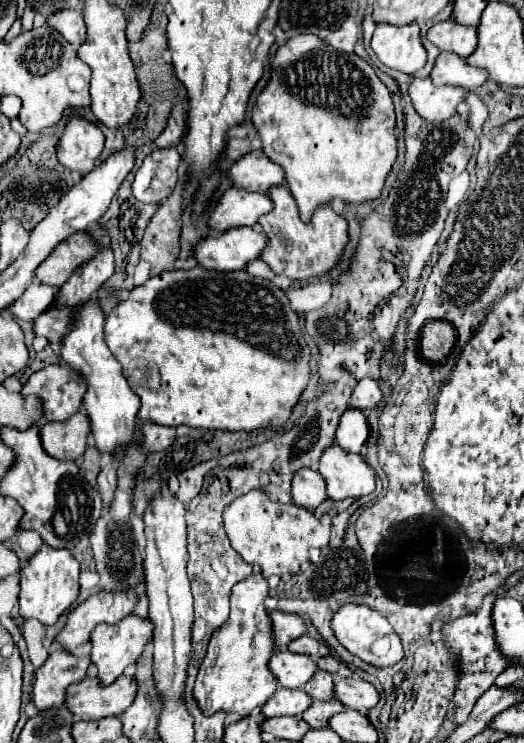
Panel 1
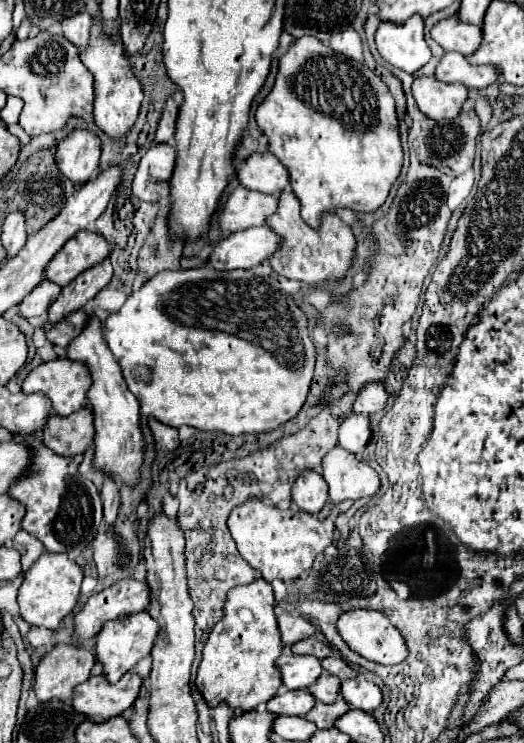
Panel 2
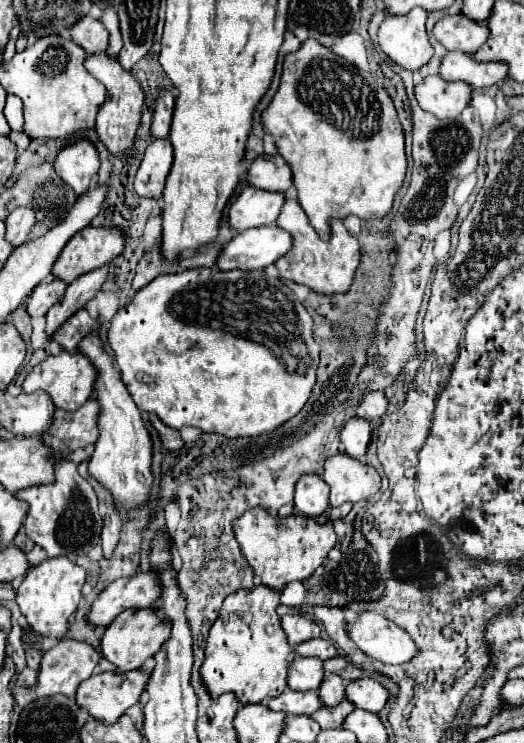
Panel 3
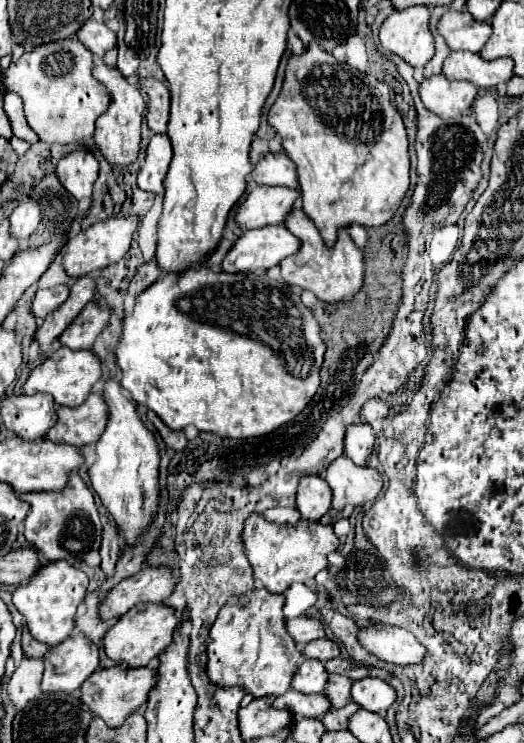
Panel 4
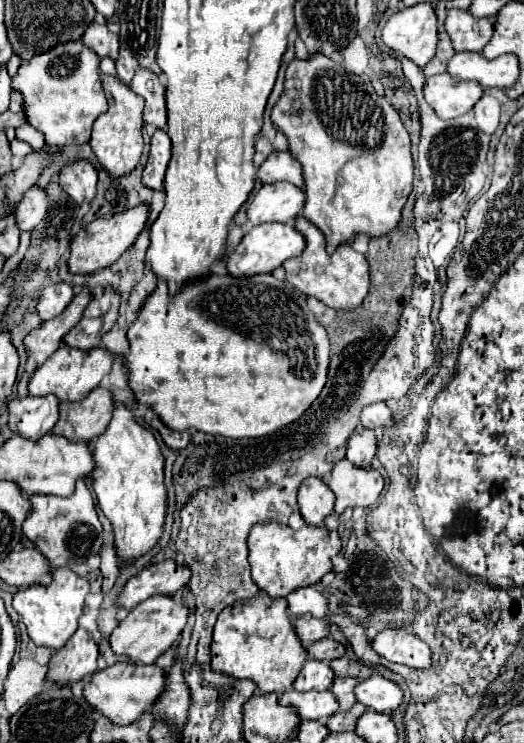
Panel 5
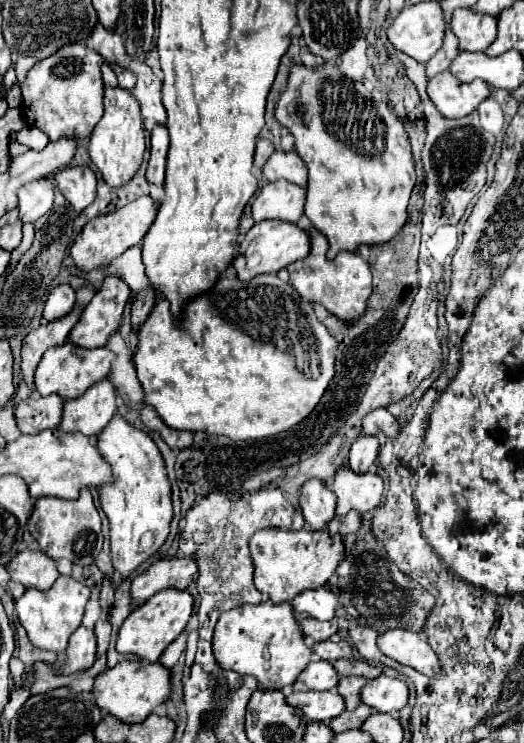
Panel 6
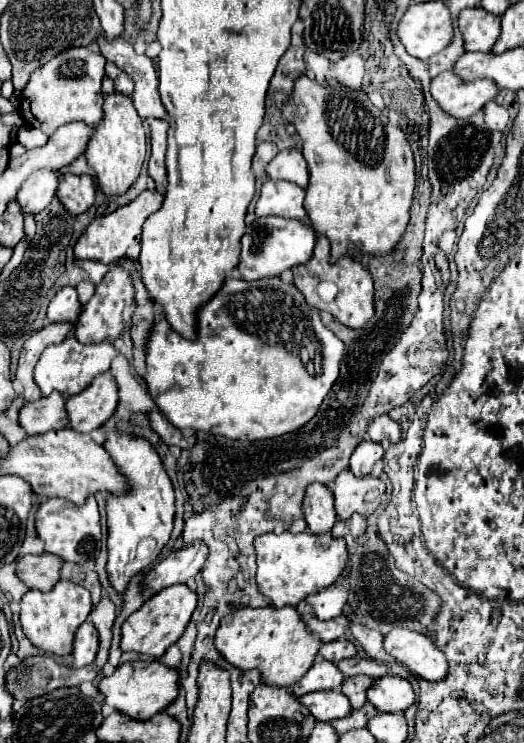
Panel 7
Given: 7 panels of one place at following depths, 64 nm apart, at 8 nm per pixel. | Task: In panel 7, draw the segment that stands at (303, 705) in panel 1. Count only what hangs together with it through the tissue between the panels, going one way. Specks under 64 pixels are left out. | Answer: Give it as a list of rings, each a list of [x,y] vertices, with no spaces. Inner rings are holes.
[[[312,692],[298,696],[300,704],[304,704],[310,714],[320,722],[332,722],[336,718],[344,718],[344,714],[350,714],[350,702],[344,698],[342,692]]]

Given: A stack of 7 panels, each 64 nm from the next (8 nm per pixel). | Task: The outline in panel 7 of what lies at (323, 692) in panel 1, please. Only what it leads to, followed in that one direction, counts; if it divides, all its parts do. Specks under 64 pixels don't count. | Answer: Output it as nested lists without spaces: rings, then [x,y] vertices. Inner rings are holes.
[[[352,676],[352,678],[342,680],[342,692],[348,696],[352,708],[360,708],[366,704],[364,694],[370,684],[372,684],[372,680],[364,678],[364,676]]]

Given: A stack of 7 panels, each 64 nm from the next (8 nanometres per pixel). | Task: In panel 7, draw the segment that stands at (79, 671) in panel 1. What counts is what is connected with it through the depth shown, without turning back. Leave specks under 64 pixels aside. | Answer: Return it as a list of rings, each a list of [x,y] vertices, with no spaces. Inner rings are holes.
[[[84,622],[74,636],[74,646],[72,646],[72,664],[70,668],[82,668],[90,662],[94,662],[98,652],[98,632],[94,624]]]

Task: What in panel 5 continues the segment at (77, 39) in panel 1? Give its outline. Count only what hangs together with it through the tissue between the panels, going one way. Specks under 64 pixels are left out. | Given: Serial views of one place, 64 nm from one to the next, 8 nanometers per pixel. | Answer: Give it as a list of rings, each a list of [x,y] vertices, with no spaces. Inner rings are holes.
[[[92,22],[86,32],[82,34],[82,42],[92,50],[96,52],[100,58],[104,56],[110,56],[110,58],[118,58],[118,50],[120,50],[120,44],[118,44],[118,34],[110,32],[106,28],[106,24],[98,24],[98,22]]]

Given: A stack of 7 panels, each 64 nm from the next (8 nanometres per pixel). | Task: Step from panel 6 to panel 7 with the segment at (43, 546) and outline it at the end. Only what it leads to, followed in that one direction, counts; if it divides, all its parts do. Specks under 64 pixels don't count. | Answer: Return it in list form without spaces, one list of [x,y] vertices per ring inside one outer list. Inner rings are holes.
[[[94,496],[86,498],[82,506],[76,506],[64,498],[48,498],[36,510],[36,534],[44,542],[44,550],[62,560],[70,560],[74,564],[82,564],[88,560],[96,560],[102,536],[100,536],[100,514]]]

